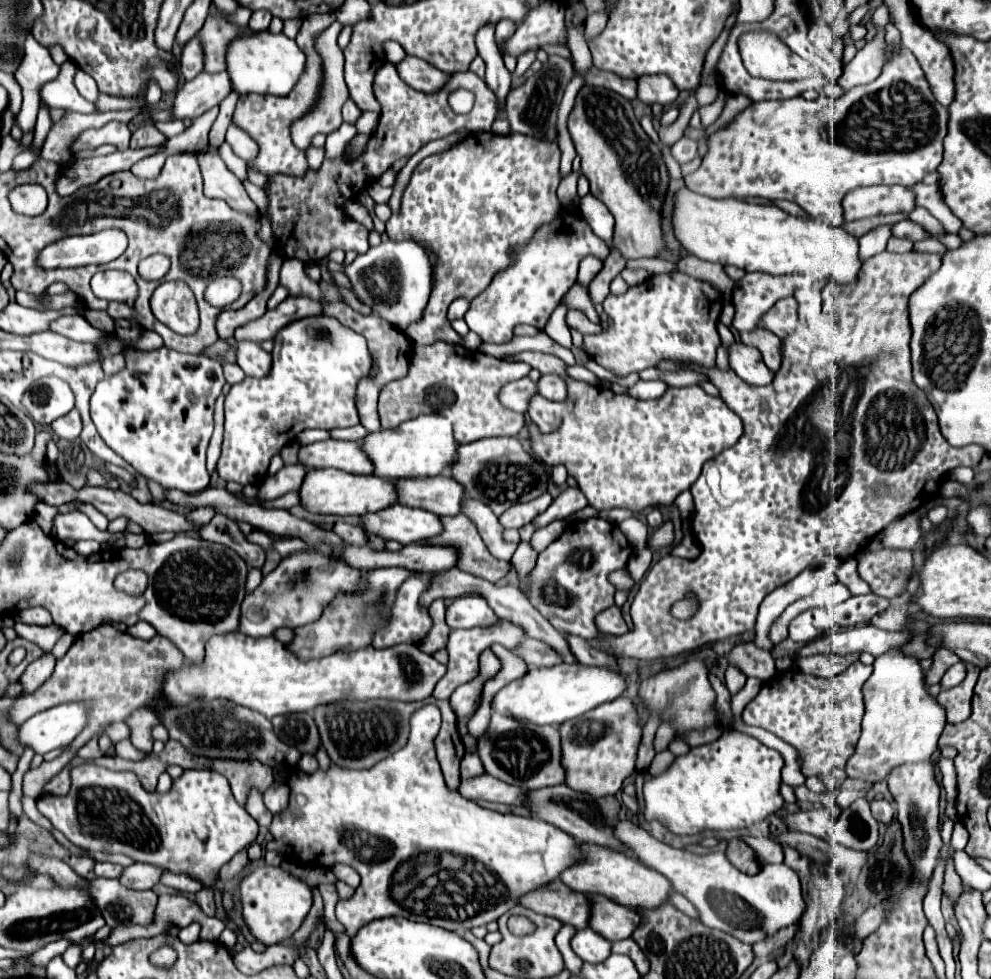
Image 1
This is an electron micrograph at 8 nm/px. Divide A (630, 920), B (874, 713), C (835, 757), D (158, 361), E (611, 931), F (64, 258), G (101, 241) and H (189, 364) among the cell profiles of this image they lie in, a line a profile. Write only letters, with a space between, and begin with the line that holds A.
A E
B
C
D H
F G

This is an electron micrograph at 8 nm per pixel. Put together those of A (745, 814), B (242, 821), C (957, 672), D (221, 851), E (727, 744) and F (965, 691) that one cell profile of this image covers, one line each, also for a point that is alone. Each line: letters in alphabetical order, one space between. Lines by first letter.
A E
B D
C
F

